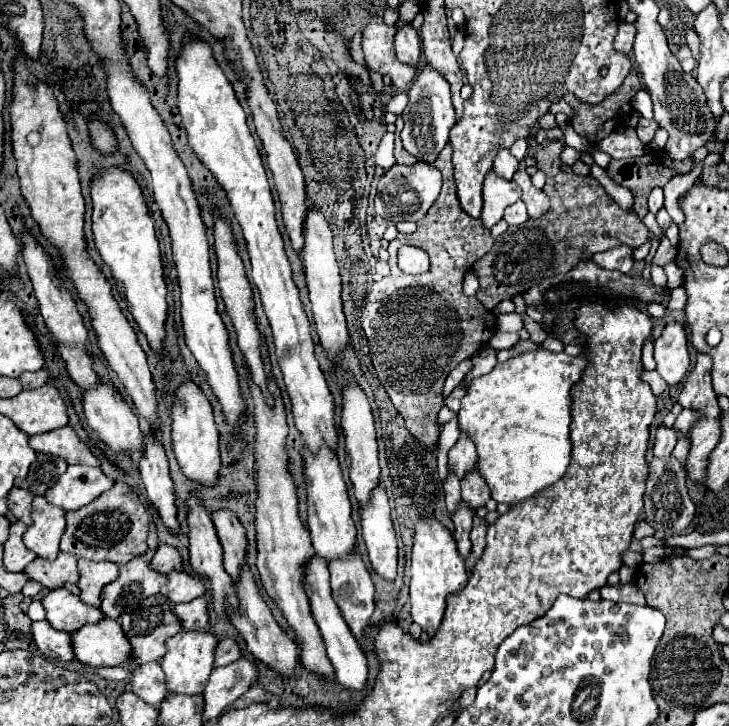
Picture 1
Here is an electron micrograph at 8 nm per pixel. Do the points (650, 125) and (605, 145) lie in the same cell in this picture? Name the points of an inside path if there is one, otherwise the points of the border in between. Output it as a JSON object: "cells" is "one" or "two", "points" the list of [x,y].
{"cells":"two","points":[[635,128],[638,138],[640,139],[640,142],[648,146]]}

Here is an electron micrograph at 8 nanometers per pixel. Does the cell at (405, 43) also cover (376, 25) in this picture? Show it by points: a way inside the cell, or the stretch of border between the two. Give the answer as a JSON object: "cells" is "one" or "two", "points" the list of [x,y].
{"cells":"two","points":[[397,30],[395,35],[395,53],[397,59],[400,62],[403,62],[404,64],[407,64],[408,66],[411,66],[412,68],[416,69]]}

